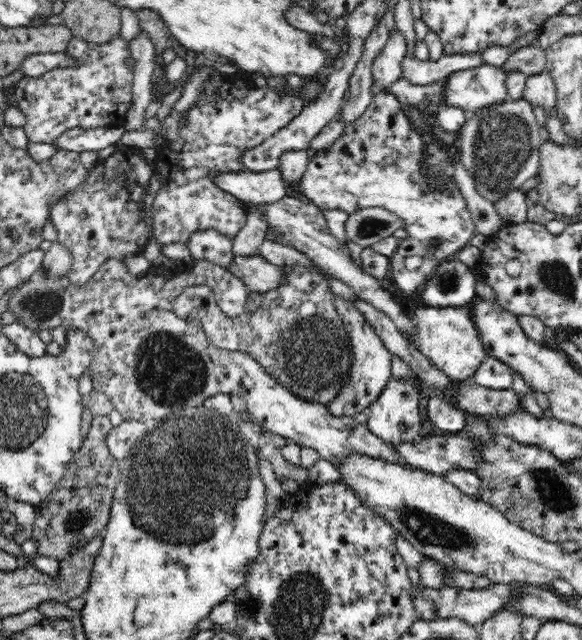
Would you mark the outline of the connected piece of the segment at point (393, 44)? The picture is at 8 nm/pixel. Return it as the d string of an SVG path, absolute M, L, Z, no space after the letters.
M399 29L390 30L385 47L374 59L373 63L373 85L375 89L381 89L387 84L393 83L402 77L403 59L409 56L407 39Z

